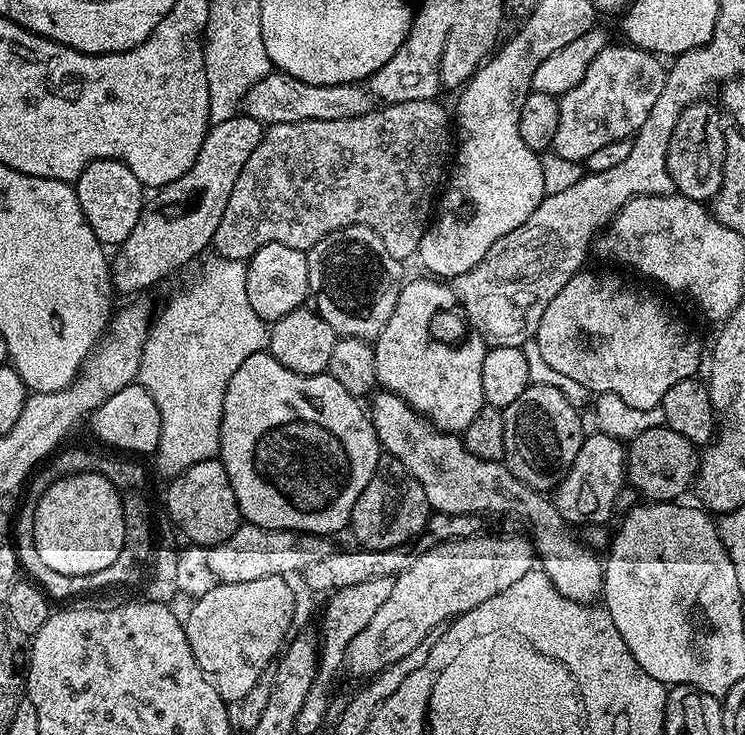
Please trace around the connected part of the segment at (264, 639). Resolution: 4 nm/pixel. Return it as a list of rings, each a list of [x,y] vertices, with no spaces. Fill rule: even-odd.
[[[283,576],[233,584],[216,582],[208,593],[195,597],[196,605],[189,610],[188,617],[183,617],[190,650],[194,650],[194,658],[210,686],[218,690],[225,702],[244,700],[254,690],[258,678],[281,655],[296,616],[296,596],[288,583]]]

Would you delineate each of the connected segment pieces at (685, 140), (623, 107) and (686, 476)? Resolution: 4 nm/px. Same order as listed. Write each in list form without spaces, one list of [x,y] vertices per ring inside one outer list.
[[[707,99],[698,100],[695,104],[689,104],[686,110],[682,110],[678,124],[670,134],[668,147],[668,169],[670,178],[674,178],[676,192],[701,202],[710,202],[718,194],[724,177],[724,155],[726,154],[724,141],[726,128],[725,125],[720,125],[721,113],[715,103],[714,105],[708,103]]]
[[[627,42],[609,43],[590,62],[582,82],[565,96],[559,97],[558,130],[551,146],[564,160],[586,162],[594,150],[610,146],[610,142],[635,137],[636,131],[646,122],[658,94],[664,89],[666,64],[657,53],[634,48]]]
[[[659,426],[642,430],[633,436],[626,444],[626,480],[629,485],[632,484],[645,497],[648,502],[676,502],[681,499],[684,491],[693,487],[696,470],[698,467],[697,449],[682,434],[678,434],[673,428]]]

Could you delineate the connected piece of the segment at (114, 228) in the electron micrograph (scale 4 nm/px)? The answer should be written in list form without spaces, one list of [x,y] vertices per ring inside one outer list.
[[[92,160],[82,170],[82,174],[75,177],[74,187],[82,206],[82,214],[86,214],[86,222],[90,222],[90,230],[94,230],[101,244],[119,246],[126,238],[130,238],[130,230],[134,230],[134,222],[138,222],[140,211],[146,203],[146,189],[138,182],[138,178],[134,178],[134,174],[130,174],[125,164],[117,160]]]

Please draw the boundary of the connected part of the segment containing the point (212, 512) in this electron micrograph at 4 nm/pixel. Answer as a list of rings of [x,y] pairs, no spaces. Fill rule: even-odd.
[[[217,459],[196,463],[179,476],[173,477],[169,484],[165,511],[177,531],[182,536],[184,534],[193,545],[209,548],[220,544],[242,523],[240,507],[234,498],[229,475]]]

